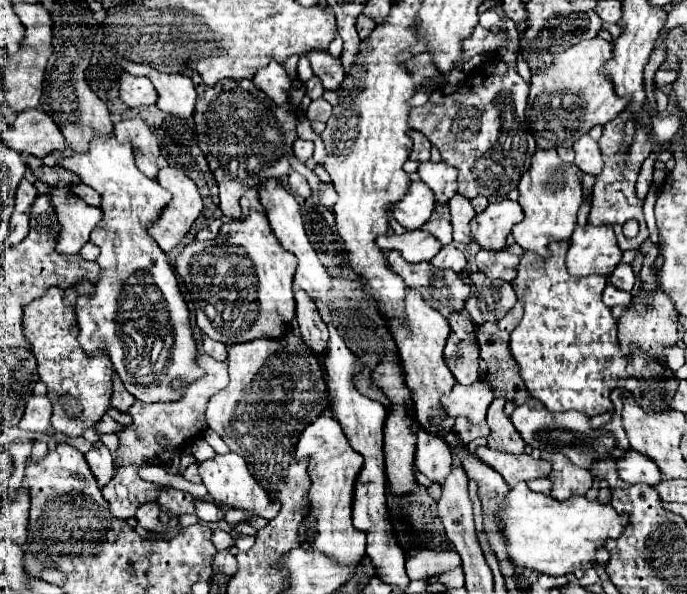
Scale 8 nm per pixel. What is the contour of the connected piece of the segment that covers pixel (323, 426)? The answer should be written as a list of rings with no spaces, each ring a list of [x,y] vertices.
[[[321,415],[311,423],[297,443],[297,459],[309,455],[309,477],[313,481],[309,489],[309,513],[315,517],[311,547],[339,565],[361,565],[365,559],[365,533],[357,531],[351,523],[353,503],[353,479],[361,469],[361,455],[349,445],[349,439],[341,431],[341,425],[329,415]]]

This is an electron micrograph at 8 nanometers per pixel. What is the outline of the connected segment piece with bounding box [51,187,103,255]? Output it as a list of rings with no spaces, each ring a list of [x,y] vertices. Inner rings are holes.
[[[69,187],[51,189],[51,197],[61,223],[57,251],[61,255],[75,255],[77,249],[89,241],[89,235],[103,219],[103,213],[99,207],[73,199]]]

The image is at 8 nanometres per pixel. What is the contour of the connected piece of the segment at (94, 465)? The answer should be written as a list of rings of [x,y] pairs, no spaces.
[[[93,443],[93,449],[89,453],[85,453],[85,459],[89,463],[89,469],[93,471],[97,483],[101,487],[105,487],[105,483],[109,483],[109,479],[113,477],[113,457],[111,457],[111,451],[101,443]]]

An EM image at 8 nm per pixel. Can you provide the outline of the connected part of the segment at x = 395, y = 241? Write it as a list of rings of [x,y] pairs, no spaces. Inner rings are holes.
[[[407,231],[403,235],[379,235],[375,241],[383,251],[397,249],[409,263],[419,263],[419,261],[431,261],[439,249],[441,243],[431,237],[427,231]]]

